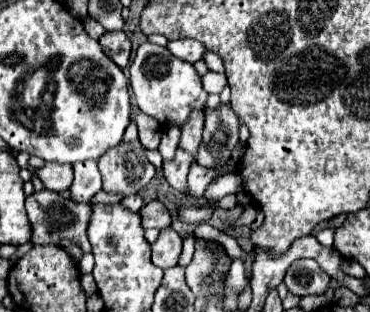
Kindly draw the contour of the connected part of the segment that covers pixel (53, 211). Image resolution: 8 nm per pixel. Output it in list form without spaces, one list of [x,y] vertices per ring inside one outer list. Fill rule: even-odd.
[[[35,191],[33,195],[29,195],[25,199],[25,207],[27,207],[27,215],[33,227],[33,235],[31,235],[31,243],[59,243],[61,239],[71,239],[79,245],[79,249],[91,251],[89,241],[87,241],[87,227],[89,227],[89,219],[91,219],[91,205],[87,203],[75,203],[75,201],[67,201],[63,199],[59,193],[55,191]]]

